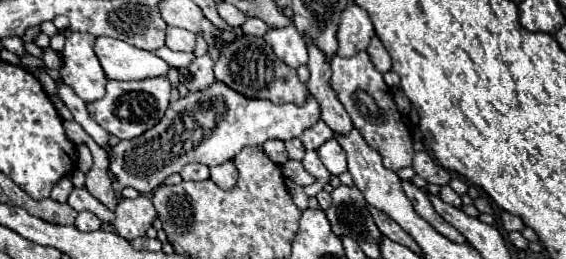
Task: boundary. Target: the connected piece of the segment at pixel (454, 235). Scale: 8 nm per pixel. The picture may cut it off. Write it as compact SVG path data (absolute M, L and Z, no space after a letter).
M403 181L403 189L405 189L405 195L409 197L409 201L413 203L413 209L417 211L417 215L423 217L437 233L441 233L443 237L447 237L453 243L465 243L465 237L455 227L451 227L447 221L443 221L439 213L435 213L433 205L427 199L427 193L423 193L419 187L411 185L409 181Z

